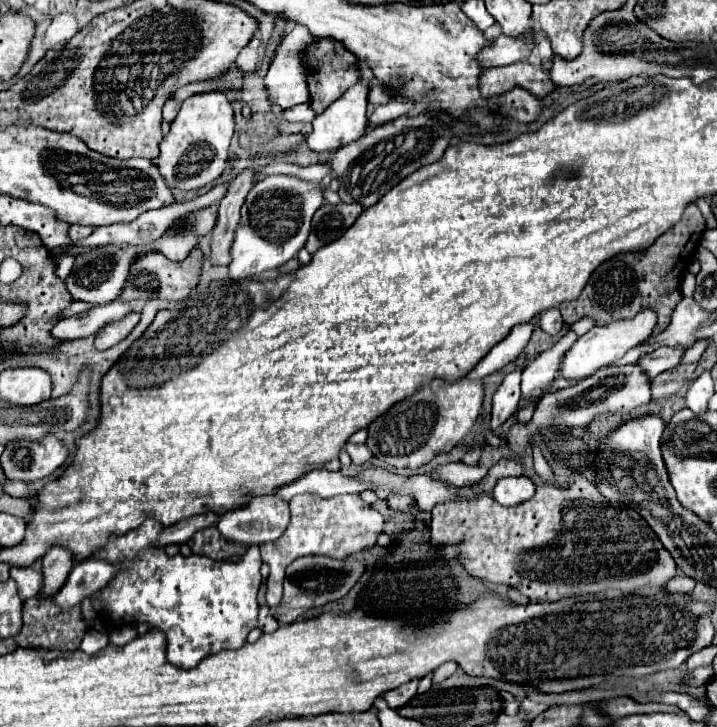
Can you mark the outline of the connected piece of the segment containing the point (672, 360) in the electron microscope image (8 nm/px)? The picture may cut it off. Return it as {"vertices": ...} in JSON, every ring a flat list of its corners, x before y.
{"vertices":[[660,347,656,349,654,353,650,355,644,355,638,365,648,371,650,377,656,377,658,373,662,371,668,371,668,369,674,369,676,365,680,365,682,361,682,355,686,353,688,347]]}

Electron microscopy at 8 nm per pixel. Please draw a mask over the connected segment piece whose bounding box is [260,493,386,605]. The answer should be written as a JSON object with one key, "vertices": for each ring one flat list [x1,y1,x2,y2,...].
{"vertices":[[312,493,296,495,290,499,292,519,288,529,280,539,272,543,262,543,260,553,262,561,270,565,270,577,266,581,266,601,268,605,278,605,282,599,282,581,284,569,296,559,304,555,328,555,334,559,344,559,348,555,360,553,376,543,378,535,384,533,384,517,372,509,368,503,360,499,360,495,336,495,330,499,322,499]]}

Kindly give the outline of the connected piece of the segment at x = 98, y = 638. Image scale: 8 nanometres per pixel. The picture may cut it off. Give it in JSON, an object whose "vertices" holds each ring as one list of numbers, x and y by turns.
{"vertices":[[90,629,90,631,84,635,80,649,92,655,92,653,96,653,96,651,102,651,106,645,108,645,108,635,104,635,104,633,98,633,98,631]]}

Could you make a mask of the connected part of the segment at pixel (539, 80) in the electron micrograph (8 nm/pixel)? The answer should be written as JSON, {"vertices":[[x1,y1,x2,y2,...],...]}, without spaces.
{"vertices":[[528,61,512,63,510,67,486,69,480,77,482,97,498,97,510,87,528,89,536,97,546,97,556,91,556,85,546,79,546,71,540,65,530,65]]}

